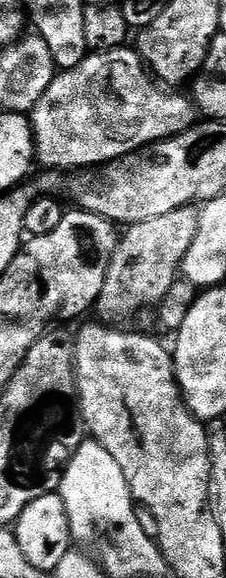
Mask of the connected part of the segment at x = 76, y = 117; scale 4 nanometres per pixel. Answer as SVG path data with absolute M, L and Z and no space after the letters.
M124 45L111 51L89 53L77 69L59 71L49 89L45 89L45 97L41 97L29 113L38 166L64 173L74 169L95 169L188 131L197 122L197 108L188 96L186 99L175 91L178 90L160 83L147 70L134 46Z

